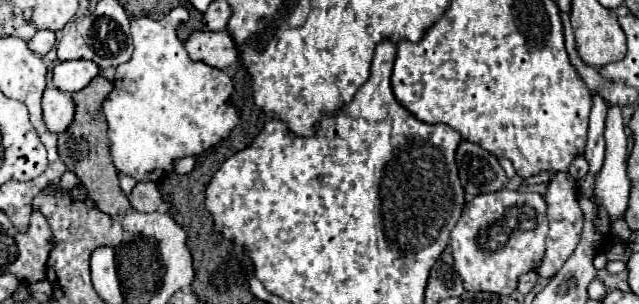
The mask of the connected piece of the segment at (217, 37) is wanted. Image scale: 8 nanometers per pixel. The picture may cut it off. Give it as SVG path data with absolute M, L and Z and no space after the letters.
M194 32L184 42L192 60L200 60L208 66L226 70L238 60L238 48L234 38L224 32Z

